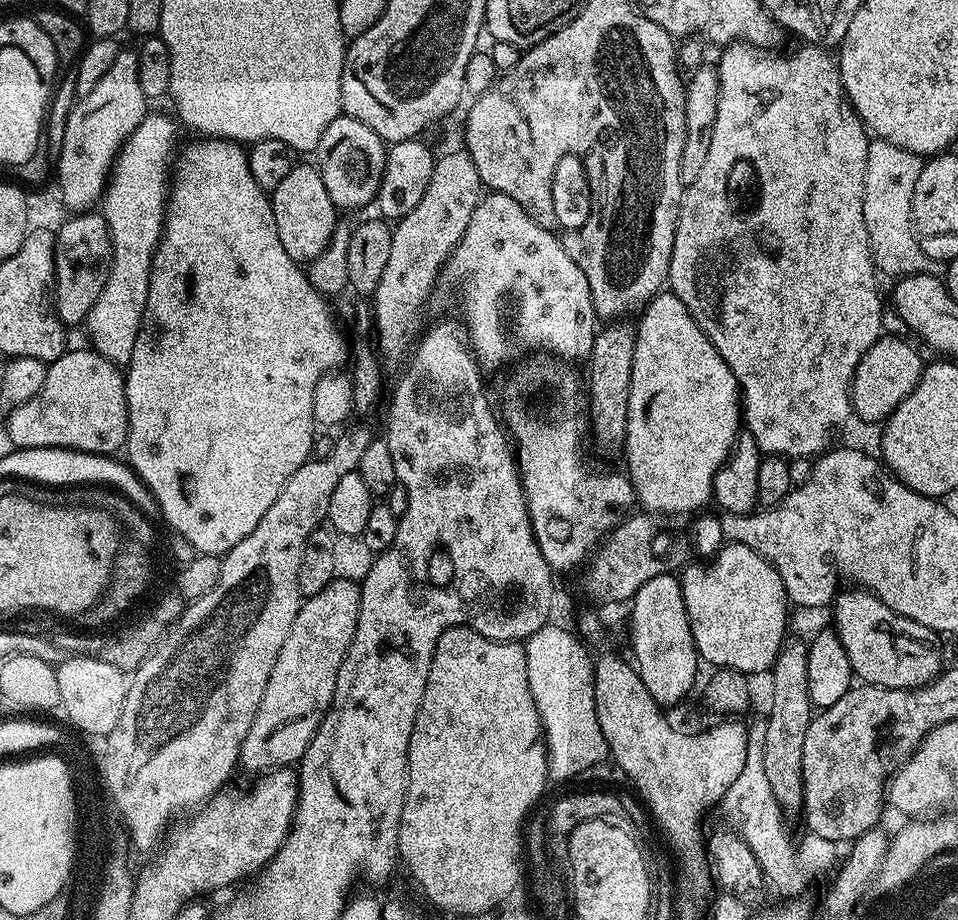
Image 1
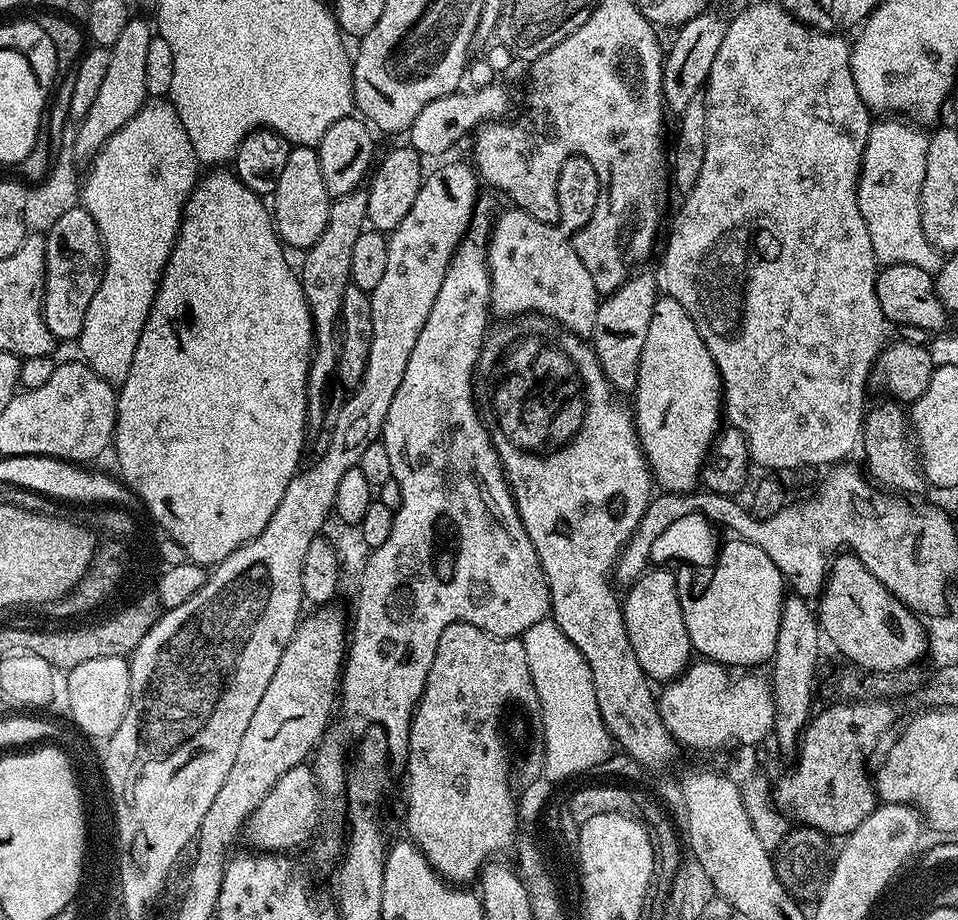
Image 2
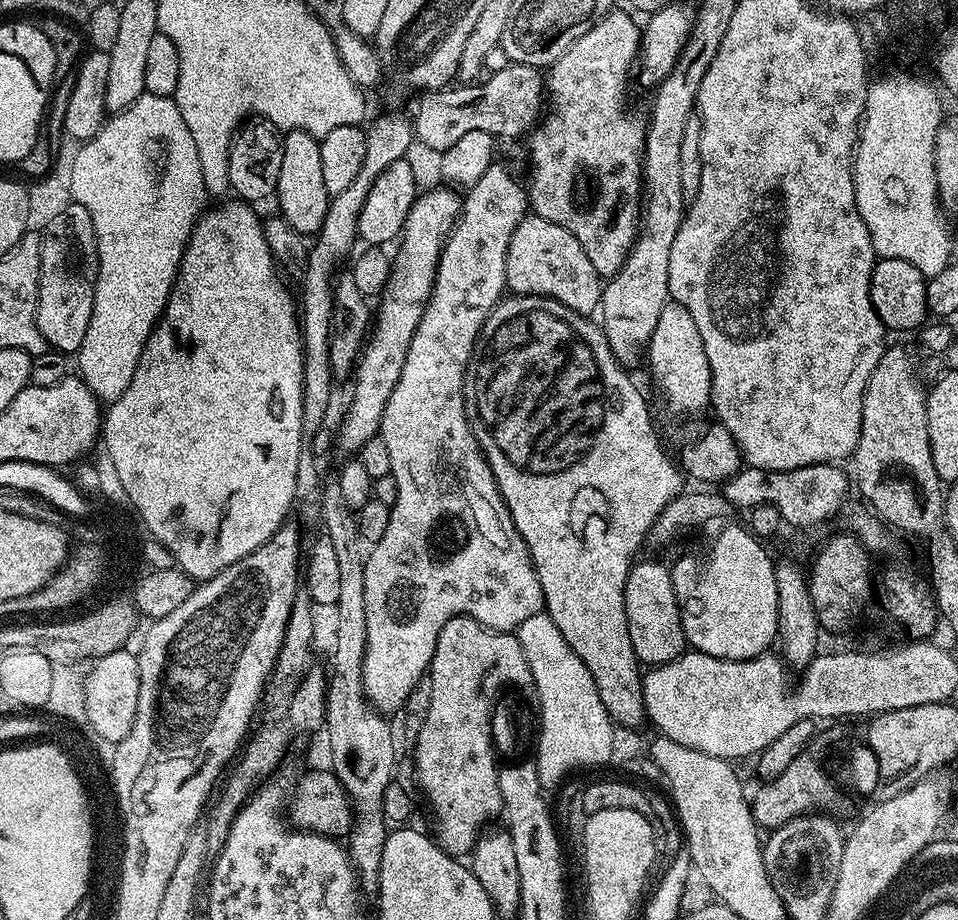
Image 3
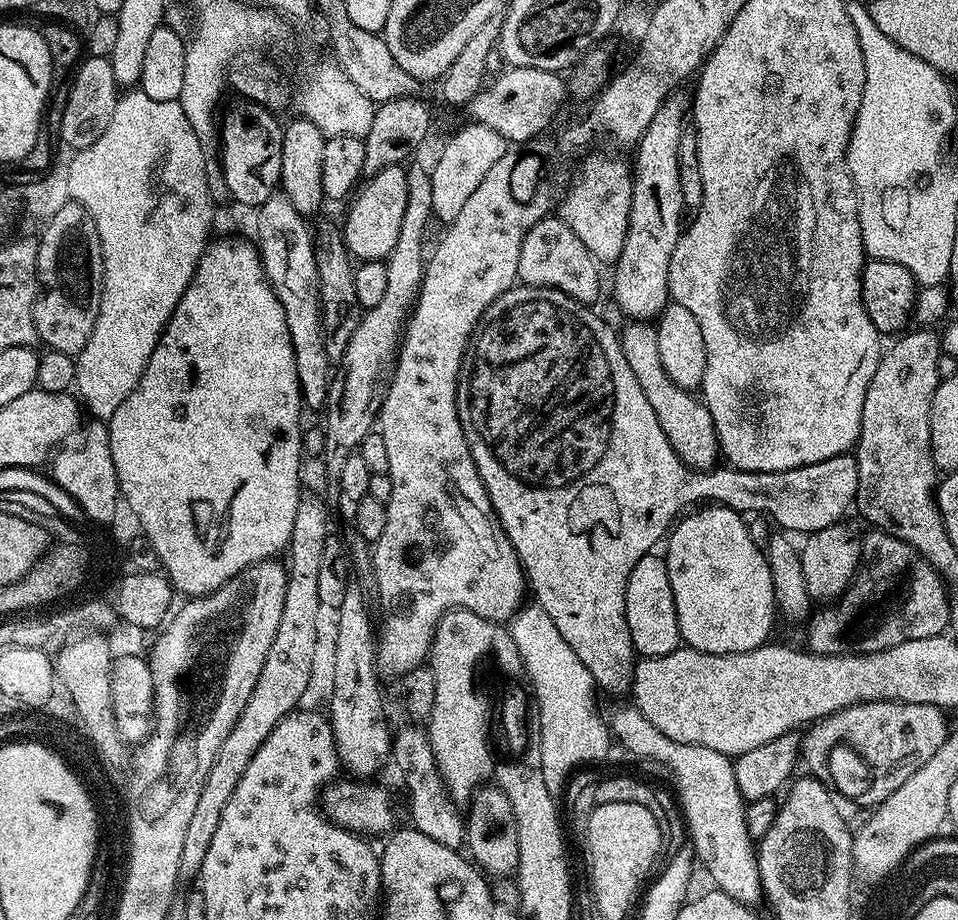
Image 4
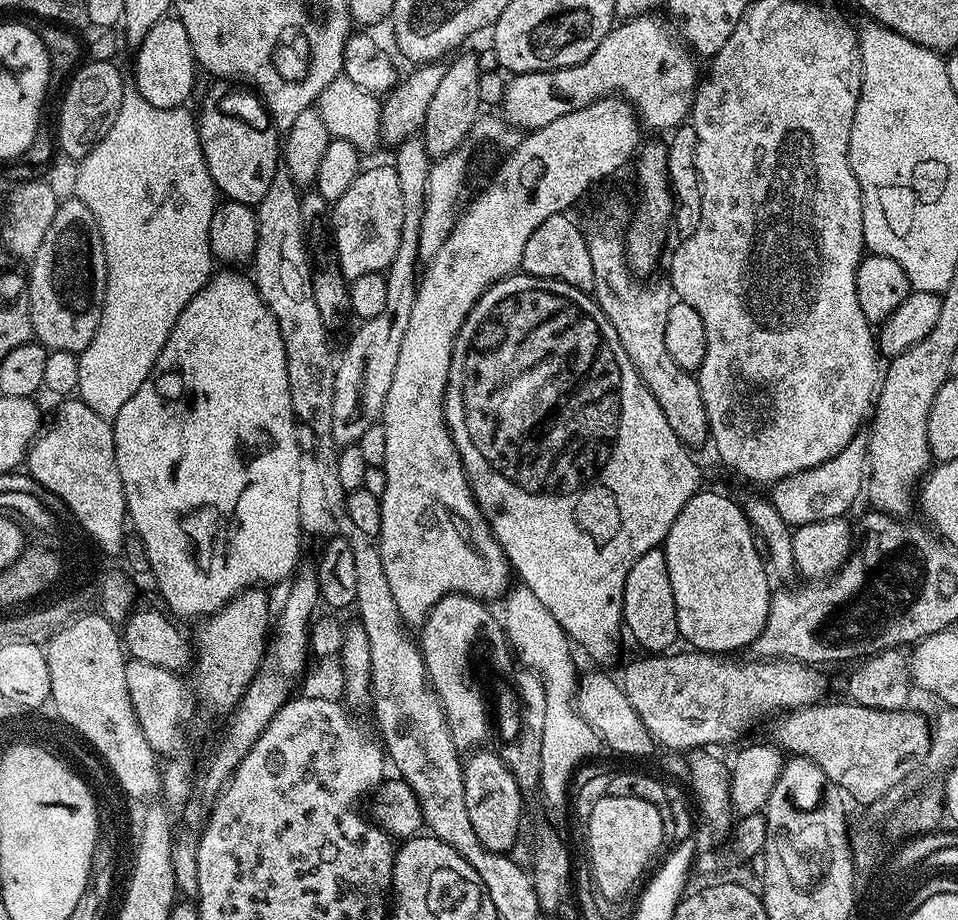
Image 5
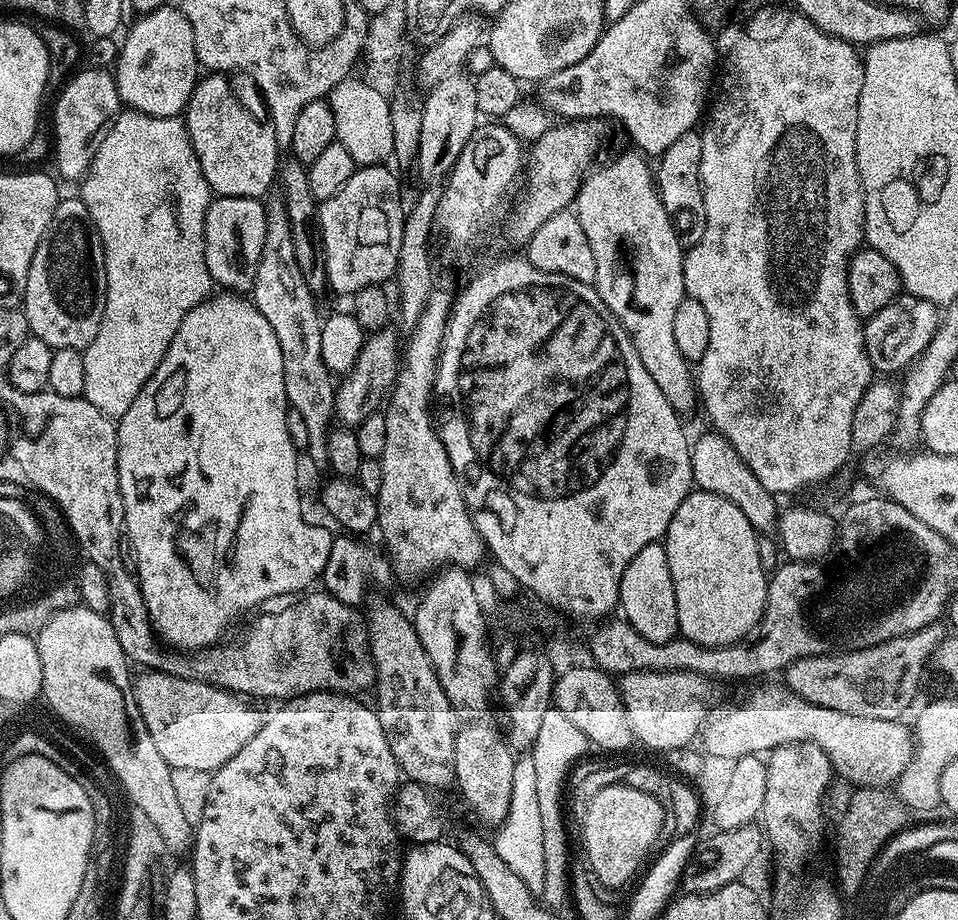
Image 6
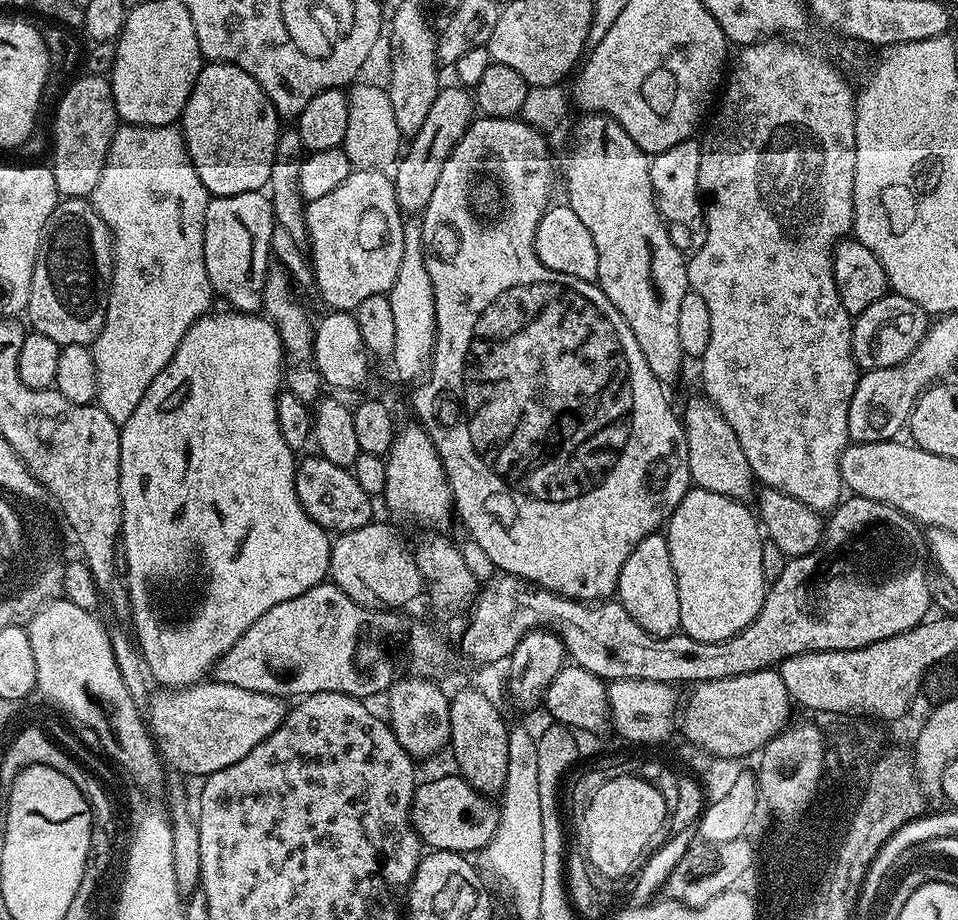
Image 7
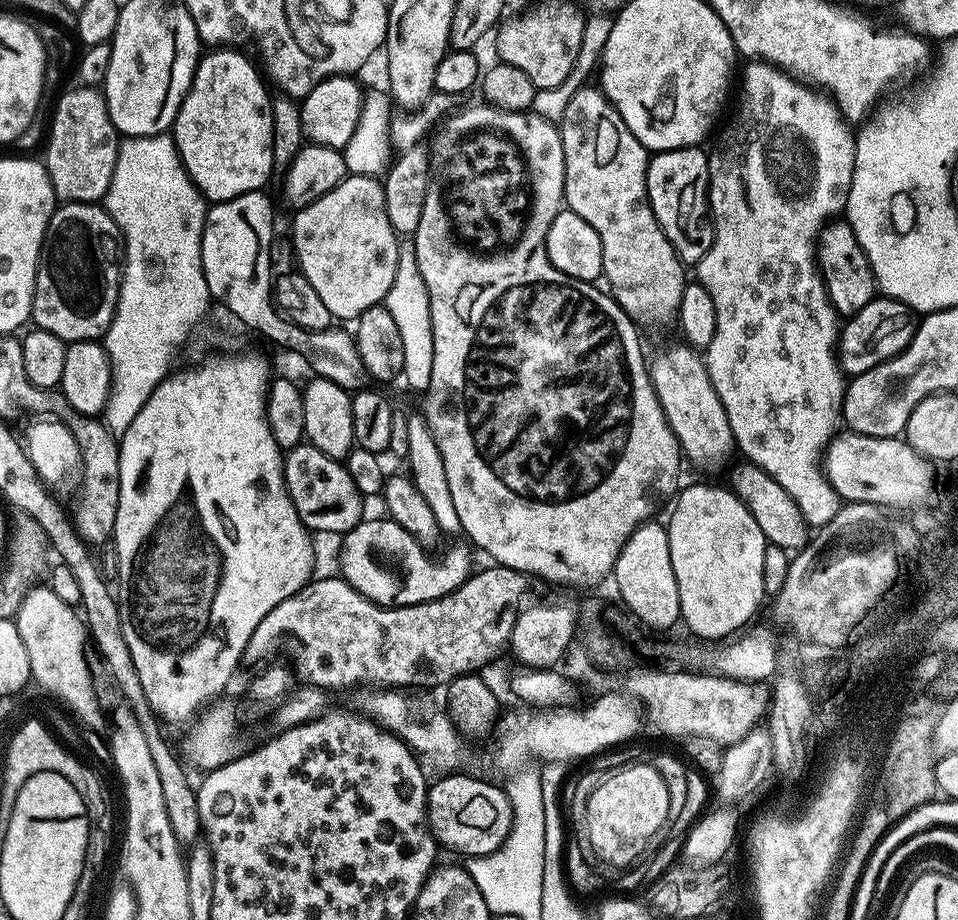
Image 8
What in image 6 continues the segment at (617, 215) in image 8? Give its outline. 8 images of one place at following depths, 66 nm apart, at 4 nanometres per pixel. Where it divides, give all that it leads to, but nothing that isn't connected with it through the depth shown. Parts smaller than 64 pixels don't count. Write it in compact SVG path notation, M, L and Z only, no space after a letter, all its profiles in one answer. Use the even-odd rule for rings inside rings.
M631 151L606 161L601 168L600 165L593 167L580 184L574 201L574 211L583 232L586 233L586 242L590 242L590 250L594 254L594 287L597 294L602 298L602 302L606 302L614 318L618 318L630 342L634 342L634 350L638 350L642 366L646 366L646 371L650 373L650 378L654 378L658 390L662 390L666 402L670 402L676 412L687 414L692 407L697 407L698 389L690 361L682 358L678 346L674 343L674 313L678 311L678 306L686 295L686 250L678 242L678 234L674 230L672 220L662 206L653 169L647 164L649 161L639 151Z

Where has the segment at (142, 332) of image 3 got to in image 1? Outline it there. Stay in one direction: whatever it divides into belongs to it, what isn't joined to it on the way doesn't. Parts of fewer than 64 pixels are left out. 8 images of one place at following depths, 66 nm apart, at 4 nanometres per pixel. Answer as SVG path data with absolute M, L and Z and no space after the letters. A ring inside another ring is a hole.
M155 112L138 122L134 134L130 134L130 138L126 138L121 146L102 197L102 215L112 239L112 265L108 271L106 286L102 286L102 294L98 294L98 302L94 302L90 310L86 329L88 328L88 336L92 339L91 351L117 366L126 366L134 354L134 338L138 338L138 330L146 310L146 294L150 290L150 266L160 244L160 235L164 232L164 210L170 187L170 157L173 155L172 143L176 140L178 124L171 115L168 117Z

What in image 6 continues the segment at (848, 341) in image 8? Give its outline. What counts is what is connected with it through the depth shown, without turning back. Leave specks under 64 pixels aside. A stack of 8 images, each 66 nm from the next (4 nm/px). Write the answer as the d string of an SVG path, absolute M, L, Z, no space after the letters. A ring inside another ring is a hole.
M901 294L886 306L882 306L882 310L867 317L863 321L864 349L870 358L873 373L903 373L922 354L922 350L930 346L930 338L934 338L938 330L941 315L941 309L937 305L917 296Z

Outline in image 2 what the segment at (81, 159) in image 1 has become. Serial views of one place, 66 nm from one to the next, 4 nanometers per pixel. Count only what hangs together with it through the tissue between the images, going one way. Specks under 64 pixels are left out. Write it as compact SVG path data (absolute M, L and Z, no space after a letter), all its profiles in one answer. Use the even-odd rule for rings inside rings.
M129 18L126 22L126 30L122 30L118 42L114 42L110 49L110 66L106 70L106 78L98 94L94 97L94 103L90 110L86 110L83 120L76 124L77 142L76 154L80 158L91 158L100 151L100 147L108 141L111 136L149 99L146 90L146 53L148 53L150 42L154 35L154 28L151 23L144 20Z

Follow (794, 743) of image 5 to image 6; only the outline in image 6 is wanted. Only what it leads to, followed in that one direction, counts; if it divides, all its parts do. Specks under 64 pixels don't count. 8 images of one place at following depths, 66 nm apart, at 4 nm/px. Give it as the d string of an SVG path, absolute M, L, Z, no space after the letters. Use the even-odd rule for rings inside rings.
M764 682L761 688L756 688L752 693L749 694L745 700L740 700L737 704L728 704L725 708L713 707L708 715L708 719L704 721L704 727L702 729L702 744L703 751L709 756L717 756L718 758L726 758L731 761L736 761L742 758L744 755L757 755L757 754L768 754L772 749L778 748L780 746L786 746L788 743L816 743L817 746L821 747L826 754L826 758L832 764L832 771L837 777L849 780L852 786L859 786L862 788L878 788L881 786L891 785L893 782L897 781L899 776L904 770L911 764L912 756L916 755L916 742L914 739L914 732L911 727L908 728L904 725L905 721L903 719L883 721L877 718L858 718L854 717L853 714L839 713L838 710L826 709L820 705L811 704L809 701L804 700L799 694L794 693L785 686L783 683L779 684L768 684L772 682Z

